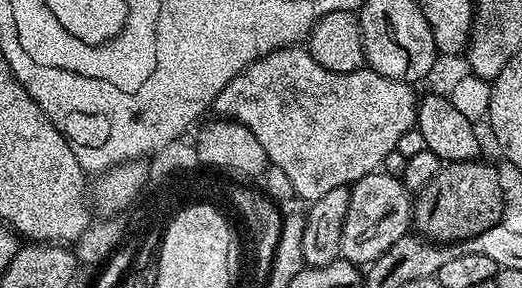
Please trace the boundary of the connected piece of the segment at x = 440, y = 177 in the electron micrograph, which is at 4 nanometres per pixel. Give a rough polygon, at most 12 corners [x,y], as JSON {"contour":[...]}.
{"contour":[[442,164],[412,228],[456,243],[500,225],[496,164]]}

